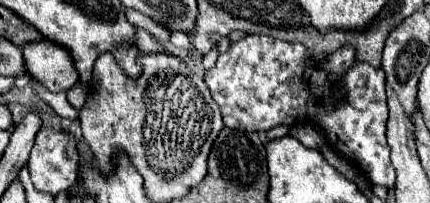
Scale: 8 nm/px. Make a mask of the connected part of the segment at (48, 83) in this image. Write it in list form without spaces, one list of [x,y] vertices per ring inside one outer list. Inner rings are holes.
[[[40,39],[26,43],[22,53],[28,73],[48,91],[68,91],[78,83],[78,73],[72,65],[72,57],[64,47]]]

